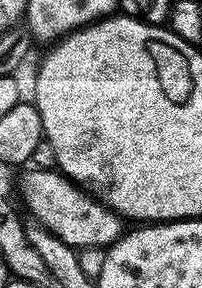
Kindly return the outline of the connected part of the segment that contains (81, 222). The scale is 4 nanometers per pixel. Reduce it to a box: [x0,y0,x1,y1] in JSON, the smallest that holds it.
[20,168,126,251]

